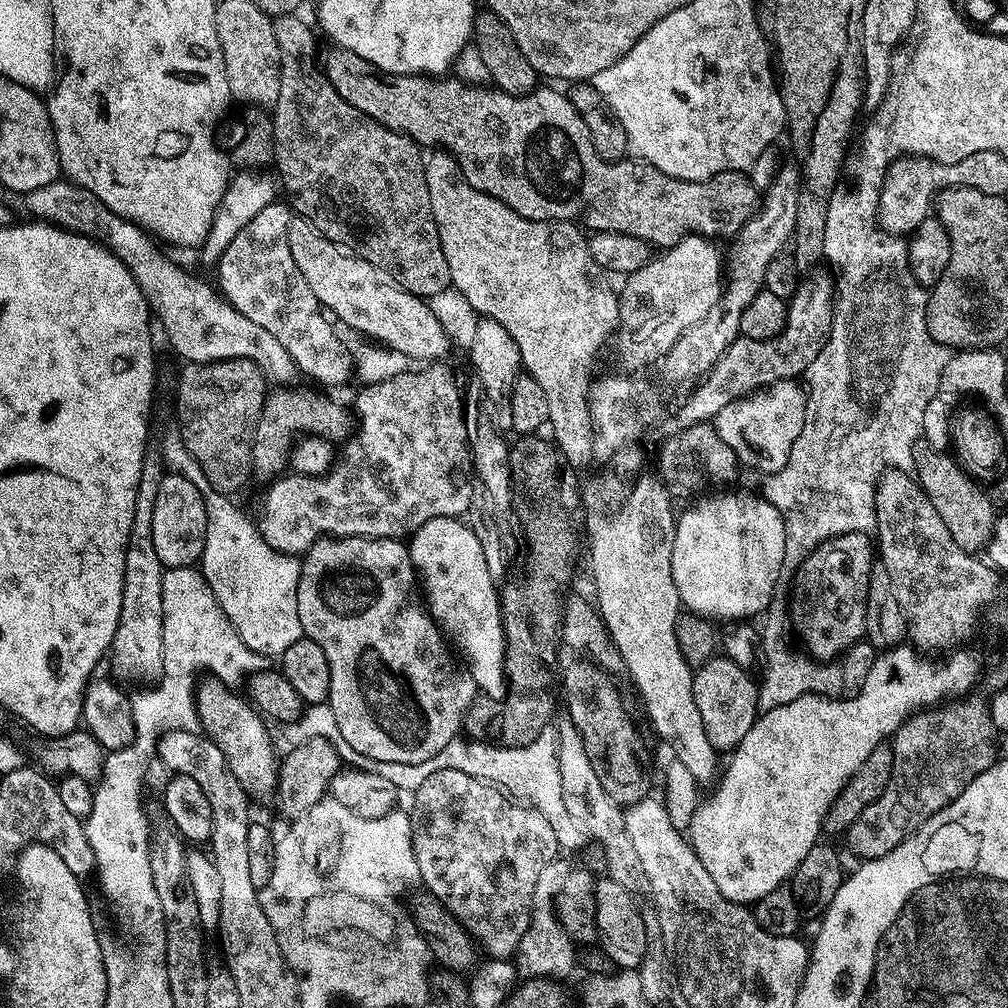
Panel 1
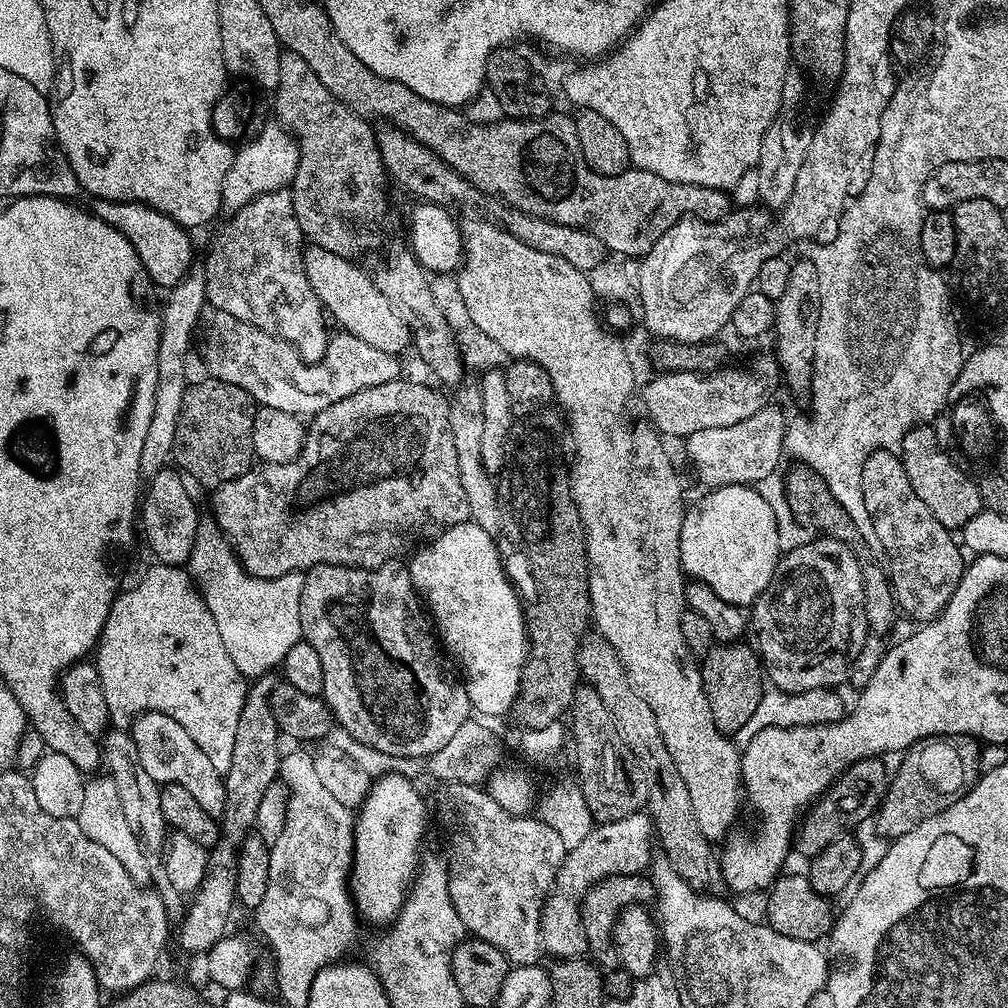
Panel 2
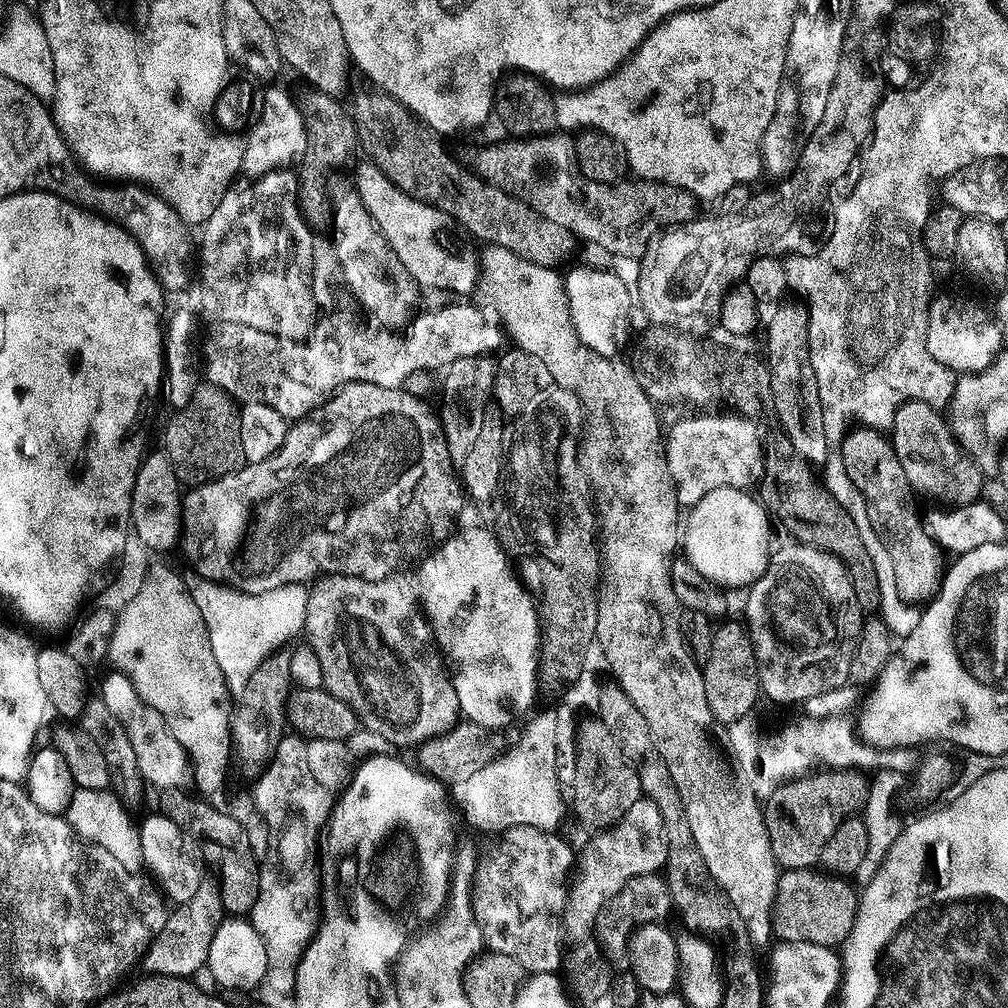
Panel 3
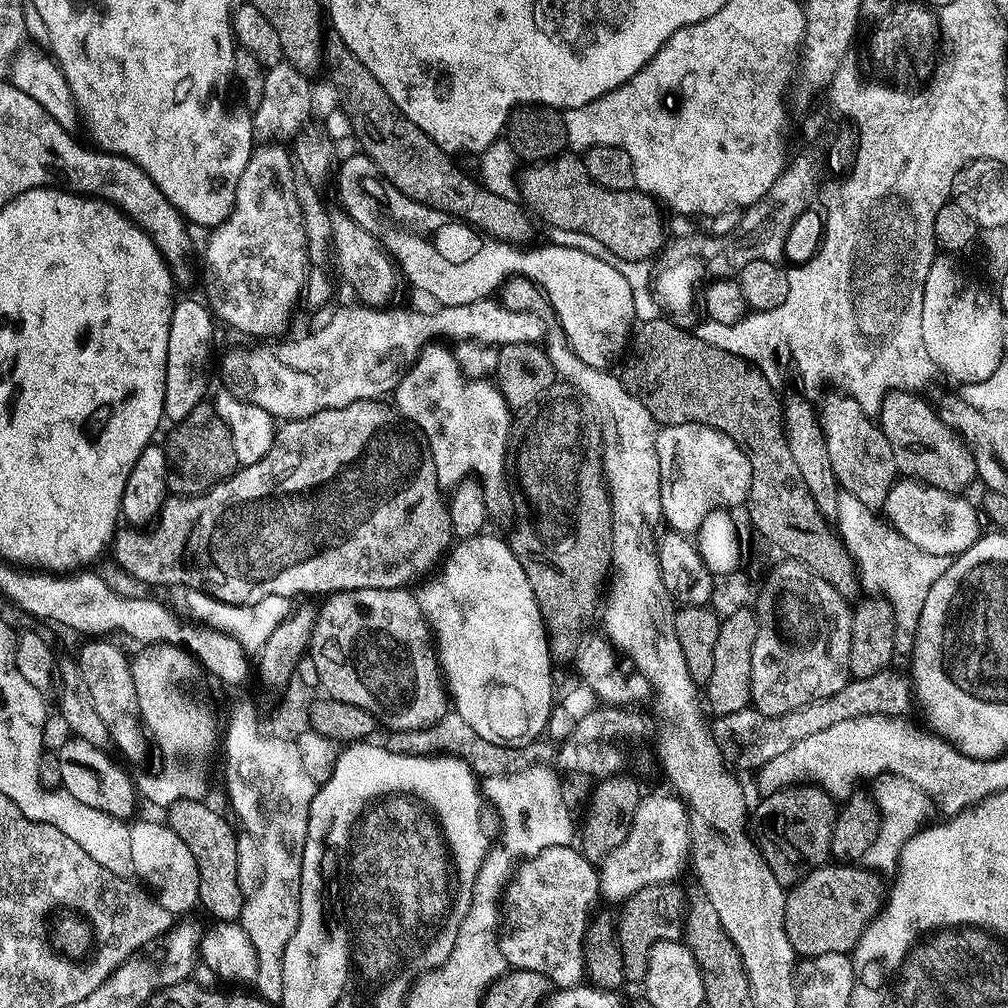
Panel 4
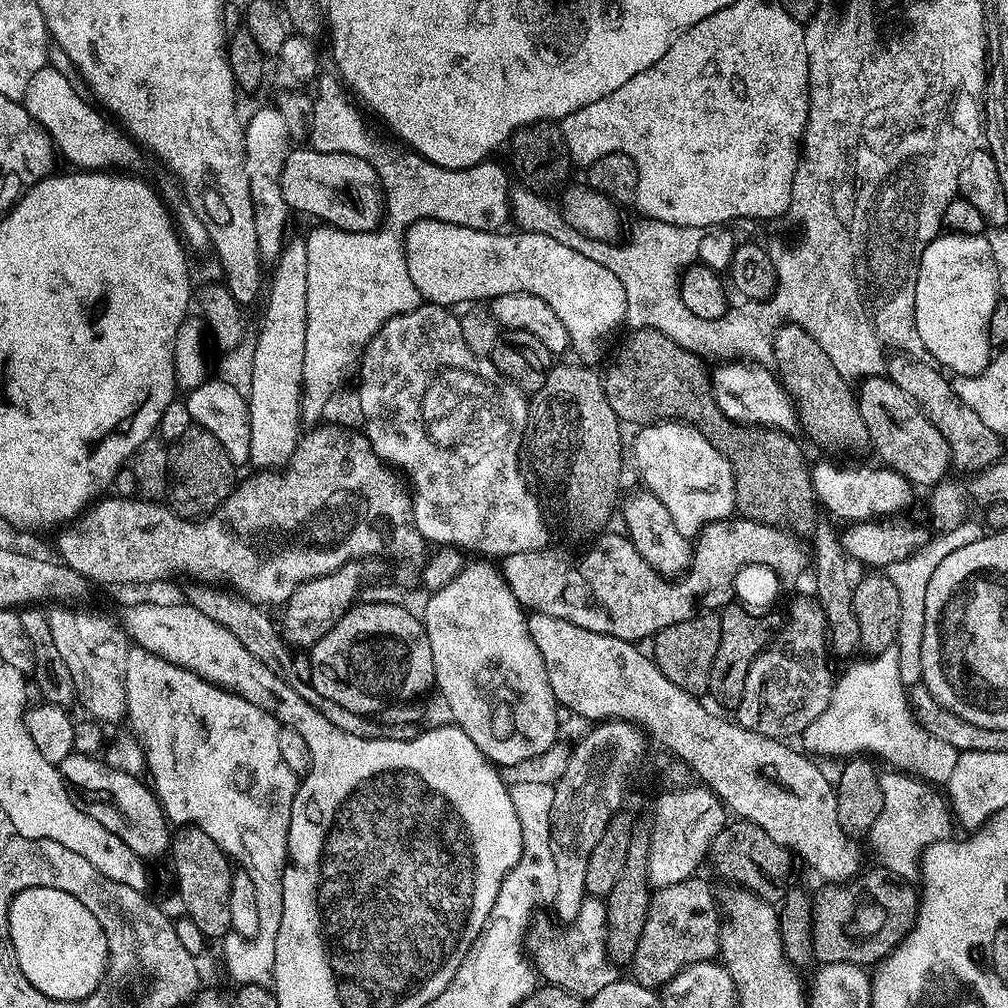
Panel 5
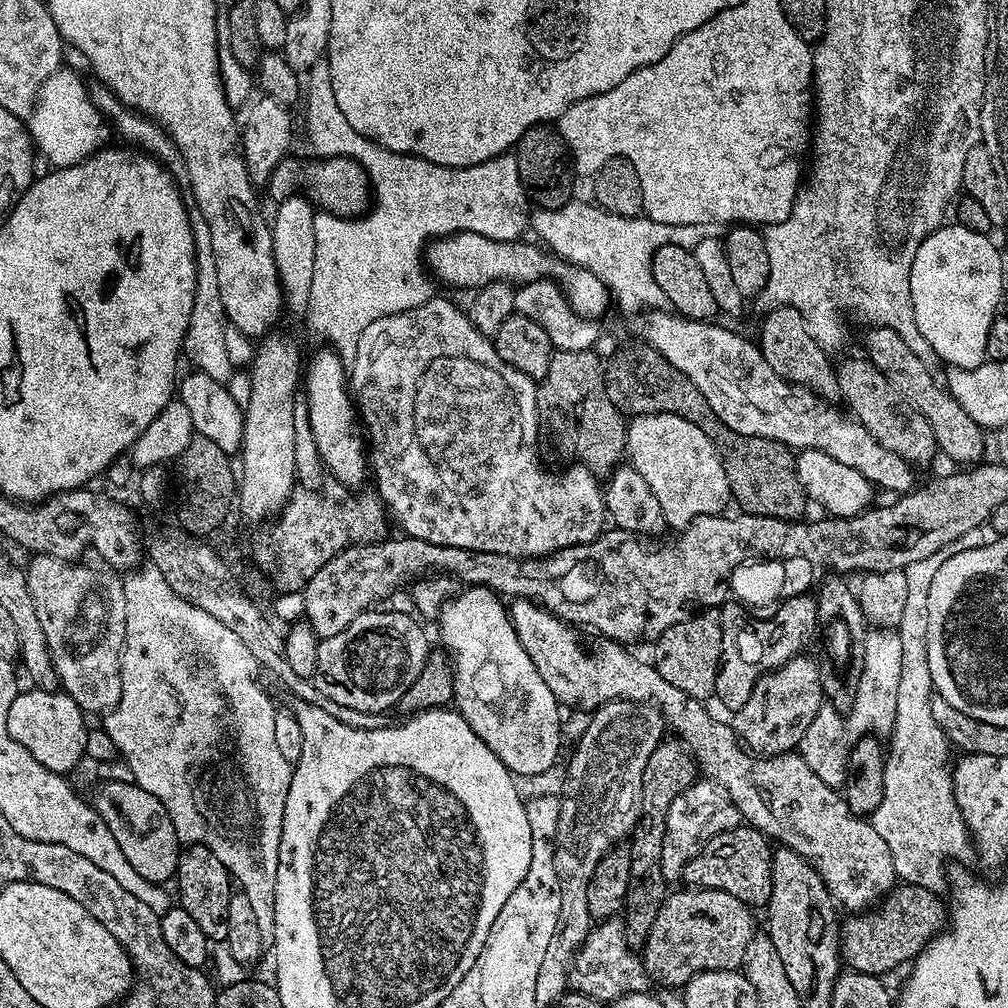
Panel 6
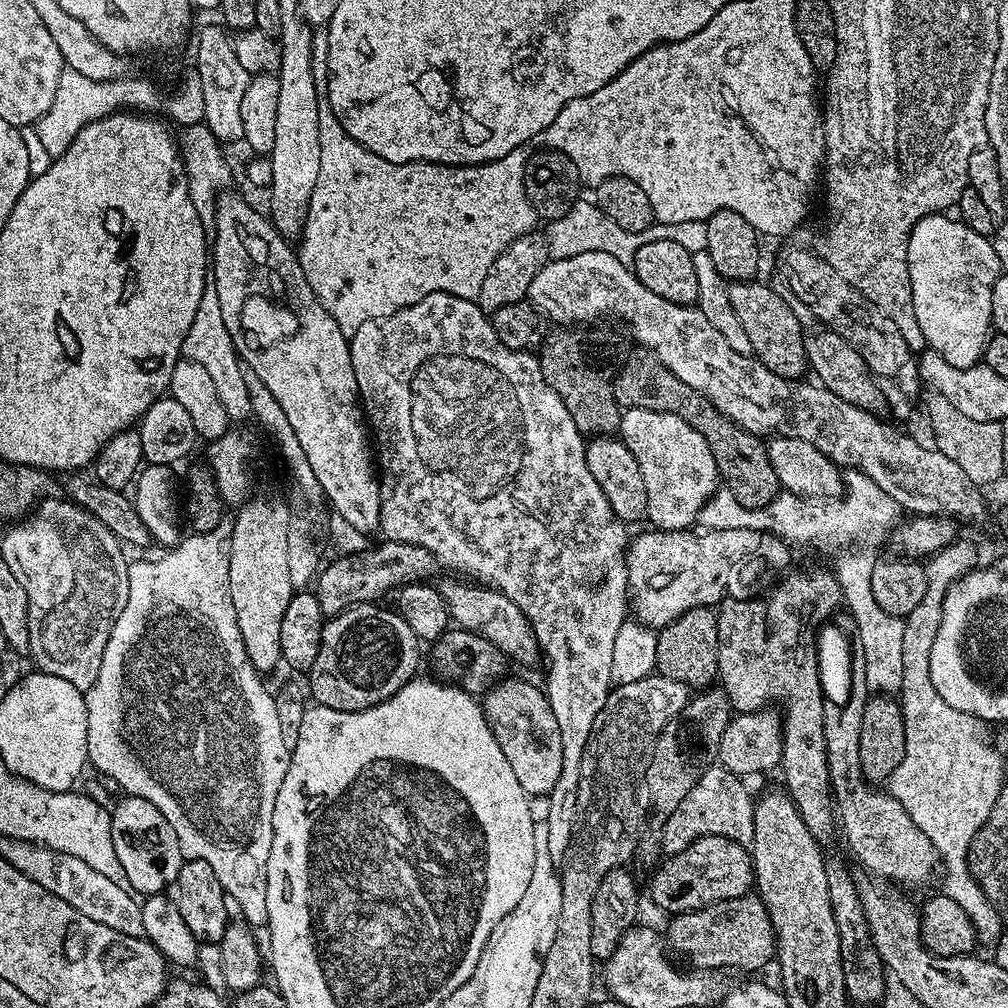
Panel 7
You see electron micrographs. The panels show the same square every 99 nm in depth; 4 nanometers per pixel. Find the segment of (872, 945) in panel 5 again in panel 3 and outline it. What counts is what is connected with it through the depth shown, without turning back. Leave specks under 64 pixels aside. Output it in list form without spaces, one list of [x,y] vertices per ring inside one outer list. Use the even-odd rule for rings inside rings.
[[[790,868],[780,872],[776,897],[772,903],[772,934],[777,941],[810,942],[836,950],[854,926],[860,905],[858,888],[851,879],[810,868]]]

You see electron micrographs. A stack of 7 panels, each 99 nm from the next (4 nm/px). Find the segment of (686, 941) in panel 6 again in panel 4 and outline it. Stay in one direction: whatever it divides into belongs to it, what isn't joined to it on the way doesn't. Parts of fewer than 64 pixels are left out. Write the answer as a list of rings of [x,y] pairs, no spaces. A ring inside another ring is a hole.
[[[673,882],[667,887],[655,884],[638,890],[633,896],[623,901],[624,910],[618,914],[618,931],[622,946],[622,966],[625,981],[643,981],[646,966],[650,962],[650,952],[658,942],[663,940],[679,941],[684,935],[686,917],[686,899],[679,883]],[[668,896],[668,904],[664,899]]]

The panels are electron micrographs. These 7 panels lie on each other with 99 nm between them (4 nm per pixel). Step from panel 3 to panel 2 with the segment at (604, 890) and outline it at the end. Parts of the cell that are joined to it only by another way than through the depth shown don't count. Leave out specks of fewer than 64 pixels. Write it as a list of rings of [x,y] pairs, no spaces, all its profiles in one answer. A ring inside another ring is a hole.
[[[647,811],[631,812],[626,818],[597,823],[578,846],[566,852],[552,890],[540,911],[540,942],[545,953],[556,960],[578,960],[587,953],[586,934],[582,934],[580,900],[598,882],[611,876],[645,871],[654,852],[652,817]]]

